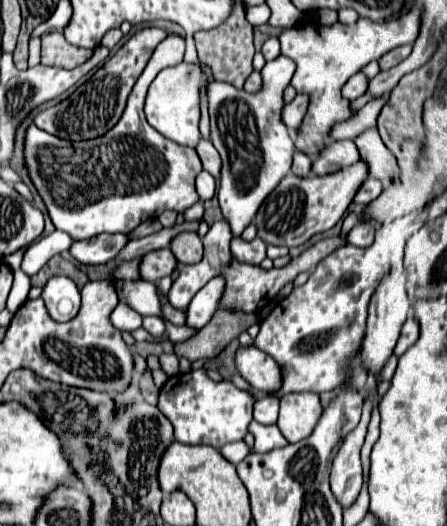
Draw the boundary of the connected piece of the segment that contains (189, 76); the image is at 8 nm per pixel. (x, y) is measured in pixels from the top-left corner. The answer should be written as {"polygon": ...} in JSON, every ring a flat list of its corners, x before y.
{"polygon":[[177,64,173,68,161,70,161,74,151,82,145,102,145,116,147,122,159,130,165,138,195,148,201,134,199,134,199,84,205,80,203,72,195,64]]}

